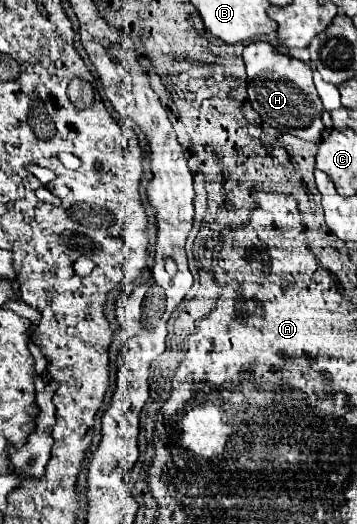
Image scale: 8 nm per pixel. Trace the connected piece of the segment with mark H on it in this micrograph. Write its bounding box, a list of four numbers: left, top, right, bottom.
[242,41,324,141]

